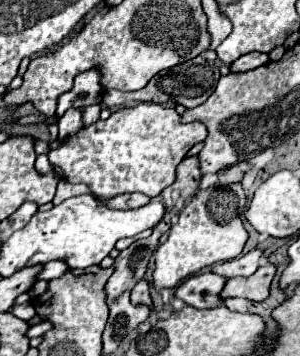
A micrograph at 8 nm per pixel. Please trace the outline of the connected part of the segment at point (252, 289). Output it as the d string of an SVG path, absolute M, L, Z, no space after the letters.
M265 264L247 278L229 278L221 290L221 298L241 296L247 300L265 300L269 296L269 284L275 276L275 266Z

